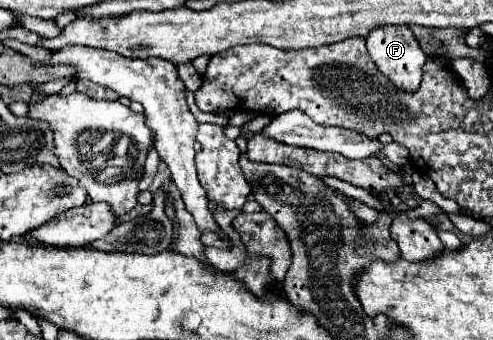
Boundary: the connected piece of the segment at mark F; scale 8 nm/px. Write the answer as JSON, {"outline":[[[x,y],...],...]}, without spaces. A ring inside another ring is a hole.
{"outline":[[[386,26],[376,28],[366,36],[366,48],[374,64],[380,68],[380,72],[398,88],[414,92],[420,86],[422,80],[422,66],[428,60],[428,56],[422,52],[420,44],[416,42],[412,30],[408,26]]]}

